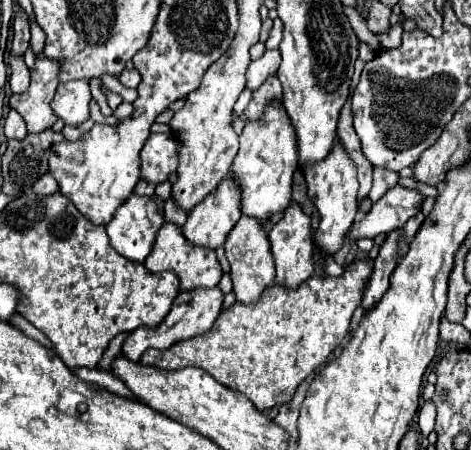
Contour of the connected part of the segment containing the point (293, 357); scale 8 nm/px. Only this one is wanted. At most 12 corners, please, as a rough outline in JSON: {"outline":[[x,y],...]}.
{"outline":[[369,257],[273,283],[139,363],[283,405],[349,333]]}

